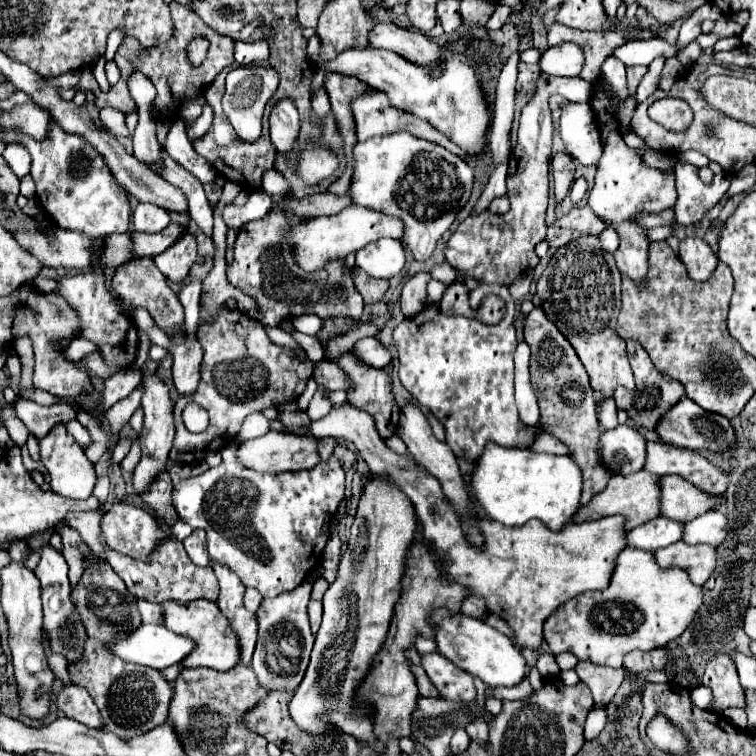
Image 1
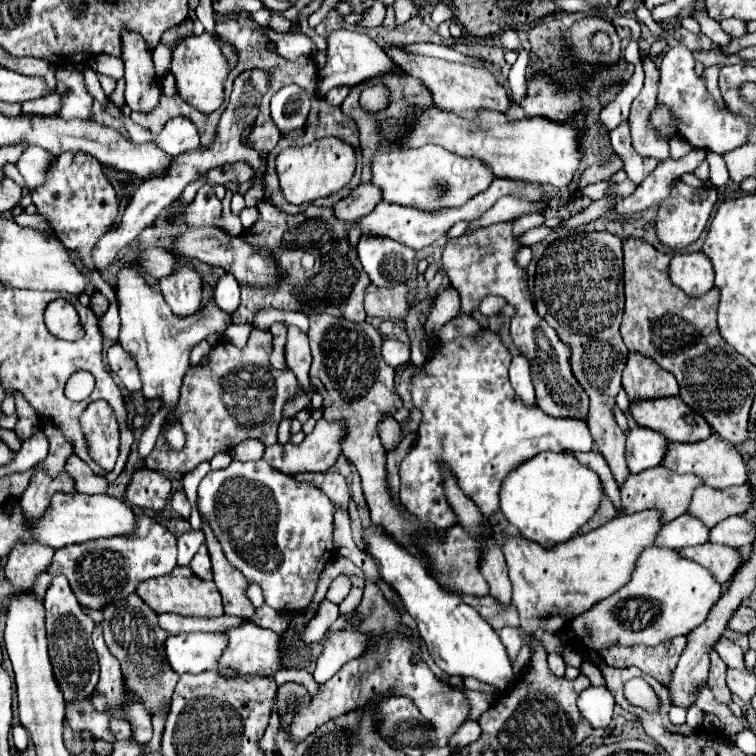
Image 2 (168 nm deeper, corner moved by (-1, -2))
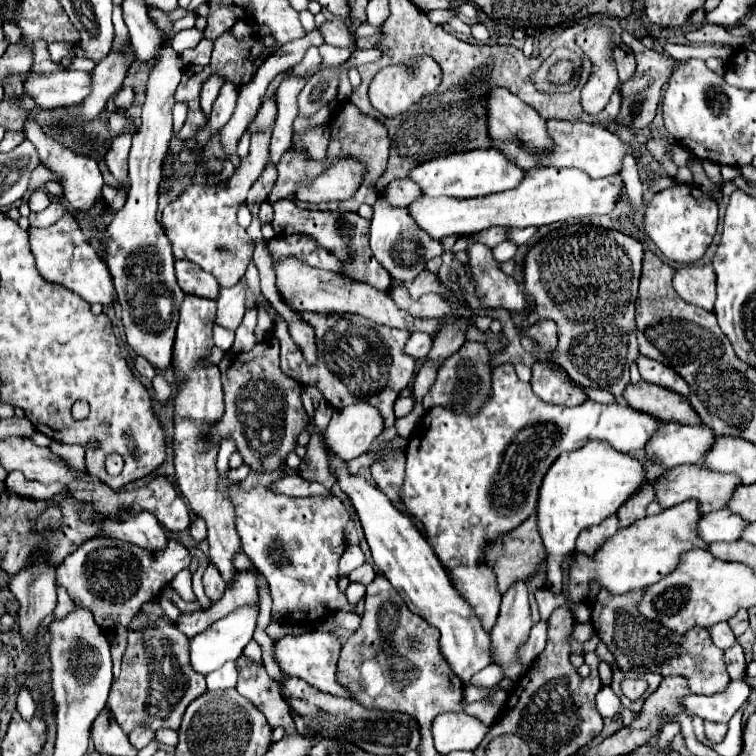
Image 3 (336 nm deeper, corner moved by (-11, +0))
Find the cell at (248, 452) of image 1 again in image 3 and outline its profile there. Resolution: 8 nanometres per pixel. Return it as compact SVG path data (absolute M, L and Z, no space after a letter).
M360 402L332 414L332 424L326 428L326 442L332 452L350 462L364 454L382 430L384 422L376 406Z

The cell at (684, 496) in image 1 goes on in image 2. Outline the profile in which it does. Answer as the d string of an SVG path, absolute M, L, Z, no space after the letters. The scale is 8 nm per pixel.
M750 484L730 486L726 490L714 490L708 486L698 486L690 500L688 514L702 520L708 528L722 522L728 516L742 514L752 504Z

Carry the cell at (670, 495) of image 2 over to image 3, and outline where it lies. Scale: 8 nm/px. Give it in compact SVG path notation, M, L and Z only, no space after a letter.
M684 464L684 466L676 466L672 470L668 470L666 478L660 478L654 488L656 488L656 500L662 504L662 508L670 508L674 504L680 504L684 500L698 500L700 502L700 512L702 514L710 514L716 510L722 510L728 506L736 486L740 486L740 478L738 474L722 474L722 472L714 472L704 464Z

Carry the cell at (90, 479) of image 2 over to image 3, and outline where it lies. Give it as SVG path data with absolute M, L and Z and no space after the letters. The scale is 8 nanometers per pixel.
M52 442L50 444L50 450L64 458L74 470L84 470L84 461L87 447L82 445L70 445L70 444L60 444L60 442Z

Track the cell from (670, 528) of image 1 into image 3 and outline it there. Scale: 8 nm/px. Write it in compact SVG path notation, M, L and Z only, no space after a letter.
M724 508L724 510L702 516L702 520L698 522L698 534L708 544L734 542L734 540L740 540L740 534L744 532L746 526L748 526L748 522L744 518L740 518L738 514L732 514L728 508Z

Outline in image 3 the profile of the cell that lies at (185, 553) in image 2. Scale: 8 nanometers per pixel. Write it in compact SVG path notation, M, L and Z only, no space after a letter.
M184 568L182 572L176 574L176 578L170 582L170 588L186 602L196 602L196 596L192 592L192 574L188 568Z

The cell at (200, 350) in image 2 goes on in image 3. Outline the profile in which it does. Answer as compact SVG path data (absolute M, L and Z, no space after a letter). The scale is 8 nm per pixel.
M214 326L214 344L220 350L230 350L234 344L234 332L232 330L224 330L222 326Z

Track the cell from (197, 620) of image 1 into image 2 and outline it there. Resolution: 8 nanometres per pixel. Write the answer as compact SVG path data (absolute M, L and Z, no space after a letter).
M242 620L240 626L226 630L228 646L218 658L218 668L228 668L236 676L276 674L280 670L278 634Z

